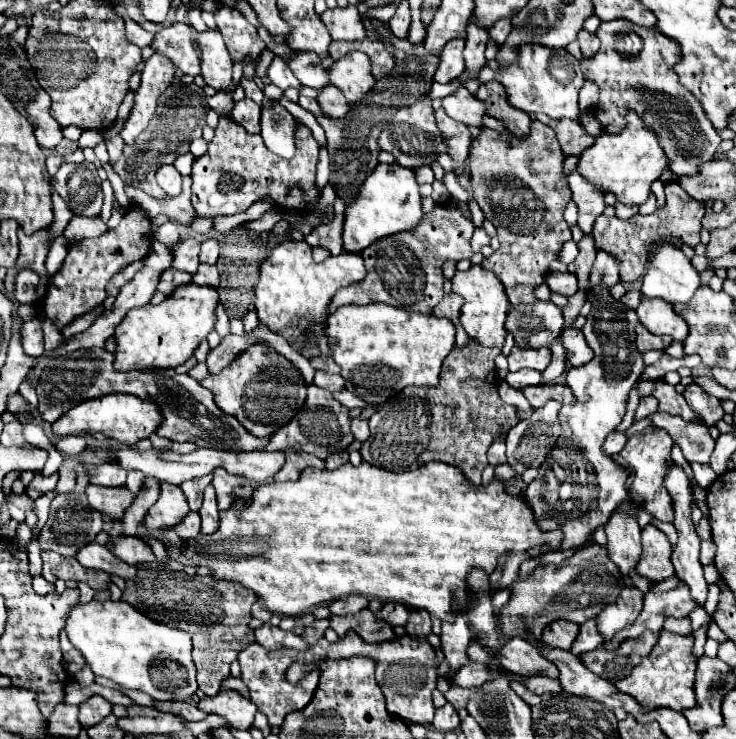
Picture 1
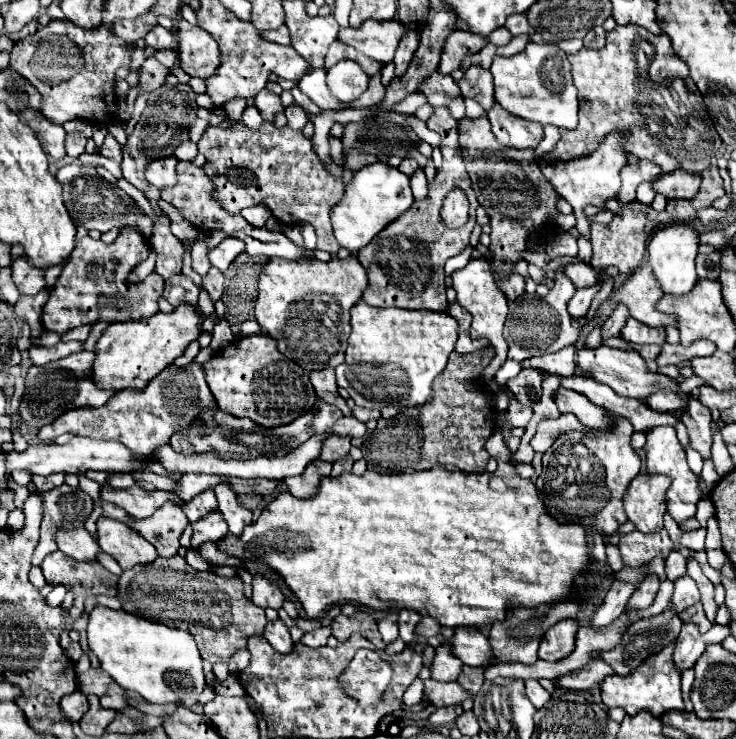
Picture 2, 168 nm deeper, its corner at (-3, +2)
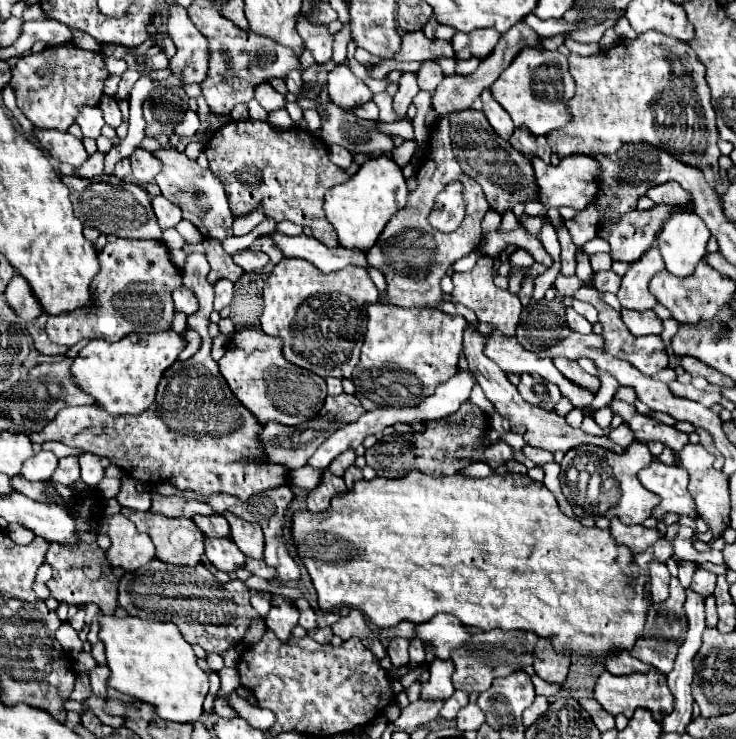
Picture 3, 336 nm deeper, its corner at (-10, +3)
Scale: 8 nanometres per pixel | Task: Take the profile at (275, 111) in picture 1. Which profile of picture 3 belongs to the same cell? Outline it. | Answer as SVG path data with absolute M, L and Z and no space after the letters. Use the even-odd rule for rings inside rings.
M260 83L254 91L254 99L266 109L266 111L276 111L282 109L286 105L286 97L280 95L278 91L274 91L274 87L270 83Z

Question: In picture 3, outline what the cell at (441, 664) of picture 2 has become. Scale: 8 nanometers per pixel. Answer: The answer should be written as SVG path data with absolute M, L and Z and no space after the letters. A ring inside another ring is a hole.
M434 659L432 665L428 667L428 671L430 671L430 681L422 685L420 699L424 699L424 701L446 701L446 699L450 699L450 695L454 693L454 685L450 679L454 673L454 665L450 661Z

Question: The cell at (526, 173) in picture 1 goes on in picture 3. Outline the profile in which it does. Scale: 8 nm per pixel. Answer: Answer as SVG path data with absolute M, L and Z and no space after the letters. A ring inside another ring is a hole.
M466 109L460 113L450 113L450 127L452 127L452 137L460 153L456 153L458 165L462 171L478 181L484 189L484 195L494 211L504 215L512 205L516 203L526 203L526 199L538 199L538 187L534 179L534 169L530 167L530 159L514 151L510 143L502 137L498 137L490 123L486 123L486 117L482 111ZM468 151L480 151L480 153L468 153Z

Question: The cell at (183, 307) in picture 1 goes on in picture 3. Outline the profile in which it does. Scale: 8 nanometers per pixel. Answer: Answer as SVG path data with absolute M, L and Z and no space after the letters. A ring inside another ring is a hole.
M172 329L154 335L128 335L116 343L102 339L90 341L72 363L72 381L78 389L92 395L96 405L112 415L138 415L154 403L156 387L162 373L176 361L184 349L184 341Z

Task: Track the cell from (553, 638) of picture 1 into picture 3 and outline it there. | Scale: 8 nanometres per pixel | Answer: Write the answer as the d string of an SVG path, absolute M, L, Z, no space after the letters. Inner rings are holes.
M540 639L534 647L534 673L548 681L562 685L570 667L570 655L568 653L556 653L554 647L548 643L548 639Z

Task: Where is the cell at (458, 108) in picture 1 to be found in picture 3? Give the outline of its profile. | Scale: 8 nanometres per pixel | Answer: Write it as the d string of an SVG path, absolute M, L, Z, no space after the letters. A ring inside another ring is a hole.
M424 61L420 65L420 69L416 71L416 79L418 79L420 89L434 93L438 83L444 79L444 73L442 73L442 69L440 69L440 65L436 61Z

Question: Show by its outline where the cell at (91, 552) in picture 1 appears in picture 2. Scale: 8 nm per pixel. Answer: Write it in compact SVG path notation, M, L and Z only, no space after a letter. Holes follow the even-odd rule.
M85 528L59 532L57 544L59 544L59 550L63 554L67 554L79 562L95 562L97 556L101 554L97 540Z

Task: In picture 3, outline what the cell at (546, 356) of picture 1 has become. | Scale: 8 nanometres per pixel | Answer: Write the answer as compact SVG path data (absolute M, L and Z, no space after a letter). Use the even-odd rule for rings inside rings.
M554 359L554 365L558 367L558 371L570 379L572 383L578 383L578 387L586 387L590 391L598 391L600 389L600 379L588 375L586 371L580 369L578 363L574 361L568 361L568 359Z

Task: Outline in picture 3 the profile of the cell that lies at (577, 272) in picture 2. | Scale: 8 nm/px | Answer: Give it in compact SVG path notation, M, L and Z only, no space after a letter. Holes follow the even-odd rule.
M612 269L610 271L600 271L594 277L594 287L598 291L608 291L608 293L616 293L620 287L620 275L616 275Z

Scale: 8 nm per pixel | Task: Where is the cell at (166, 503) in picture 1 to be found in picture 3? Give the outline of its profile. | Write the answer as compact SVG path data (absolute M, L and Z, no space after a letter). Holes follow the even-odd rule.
M122 509L122 515L128 517L138 531L146 531L150 535L150 539L156 545L156 559L170 563L170 565L188 565L194 567L198 563L202 563L204 557L204 535L202 531L198 531L198 527L194 525L192 519L170 519L164 515L156 515L156 513L142 513L142 511L134 511L134 509Z

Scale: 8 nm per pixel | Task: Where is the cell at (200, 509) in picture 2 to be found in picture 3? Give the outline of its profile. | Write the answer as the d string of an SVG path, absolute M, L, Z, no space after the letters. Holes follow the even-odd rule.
M196 515L192 519L198 529L206 535L206 537L222 537L222 539L228 539L230 537L230 527L228 527L228 521L224 519L224 515L212 515L212 517L202 517L202 515Z

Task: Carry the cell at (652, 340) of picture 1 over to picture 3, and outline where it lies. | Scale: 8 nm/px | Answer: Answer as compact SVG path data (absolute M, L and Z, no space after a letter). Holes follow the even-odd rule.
M622 309L622 321L634 337L642 335L660 335L662 321L654 315L654 311L630 311Z

